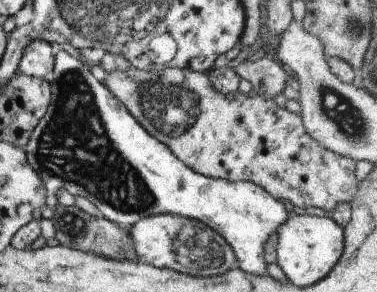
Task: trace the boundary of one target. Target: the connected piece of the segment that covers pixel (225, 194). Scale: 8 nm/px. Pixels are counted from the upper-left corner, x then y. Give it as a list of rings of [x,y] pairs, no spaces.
[[[64,50],[53,57],[53,69],[50,85],[50,101],[43,117],[35,125],[25,151],[27,165],[39,175],[45,187],[45,204],[53,207],[57,204],[57,191],[65,189],[75,197],[85,197],[99,211],[100,216],[121,223],[126,228],[133,227],[139,219],[151,215],[177,215],[207,225],[219,233],[232,249],[238,268],[245,273],[266,274],[263,260],[263,245],[271,233],[283,225],[289,214],[283,201],[271,197],[265,189],[251,181],[227,181],[201,175],[187,165],[183,165],[166,145],[151,137],[123,107],[123,103],[111,95],[105,85],[97,81],[87,65]]]

